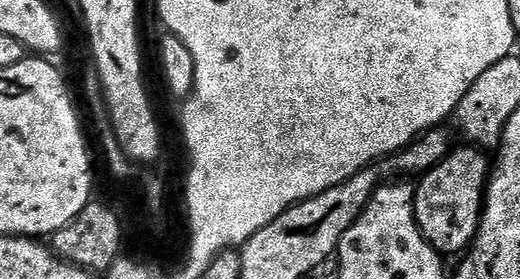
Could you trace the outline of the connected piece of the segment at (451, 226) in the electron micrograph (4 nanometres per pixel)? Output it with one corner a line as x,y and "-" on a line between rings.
464,147
468,149
456,149
453,148
451,152
449,152
448,156
444,158
443,161
440,161
435,165
433,169
429,171
429,173
423,174
419,178
420,185
417,184
415,186
416,191
416,222
418,223
418,227
422,231
422,235
429,241
430,244
436,249
436,252
441,255
447,255
447,253
457,253
457,255
463,254
465,250
467,250
468,246
472,244
473,239
476,237
476,232
478,231
478,227
480,226
480,216
484,213
484,194
488,192
488,179
490,176
490,161
488,161
483,152
479,148
476,147

